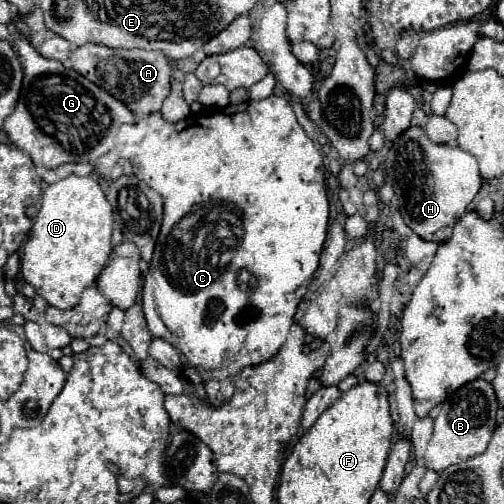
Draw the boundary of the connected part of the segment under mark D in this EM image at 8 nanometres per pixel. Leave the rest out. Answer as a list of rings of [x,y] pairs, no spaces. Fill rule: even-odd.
[[[69,174],[55,184],[49,184],[43,190],[31,236],[23,248],[21,274],[51,306],[75,306],[81,292],[97,280],[113,250],[111,235],[114,218],[113,208],[101,184],[93,176],[81,178],[77,174]]]

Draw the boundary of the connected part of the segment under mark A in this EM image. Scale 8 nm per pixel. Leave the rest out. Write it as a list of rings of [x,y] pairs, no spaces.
[[[83,44],[69,52],[67,66],[125,102],[139,118],[159,112],[163,100],[171,94],[171,66],[159,50],[111,50],[97,44]]]

